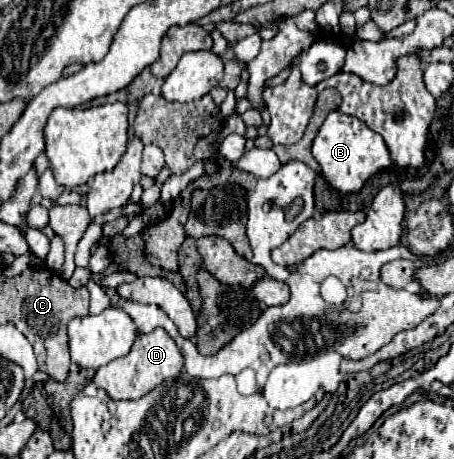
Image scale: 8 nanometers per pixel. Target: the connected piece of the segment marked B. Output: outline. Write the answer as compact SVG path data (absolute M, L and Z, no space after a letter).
M339 110L331 112L325 118L317 138L313 140L313 156L319 162L325 180L343 194L359 192L373 174L393 164L383 138L377 132L373 132L365 122L347 116Z

